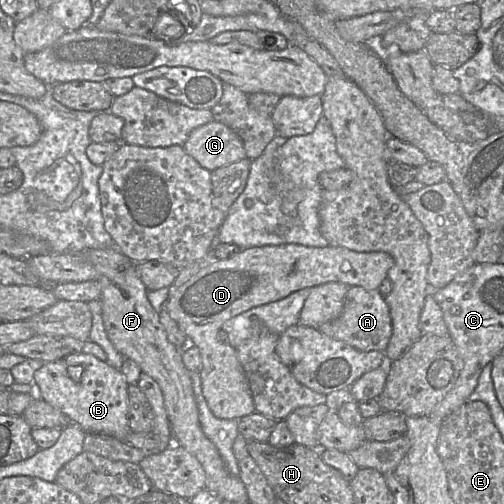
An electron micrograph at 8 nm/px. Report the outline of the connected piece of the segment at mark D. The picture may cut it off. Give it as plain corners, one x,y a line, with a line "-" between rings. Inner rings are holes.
299,244
251,247
230,258
207,262
168,297
164,307
200,351
202,392
213,415
219,419
240,419
256,411
236,349
218,338
225,321
300,289
329,282
379,290
394,263
393,257
382,251
356,252
331,245
320,248

